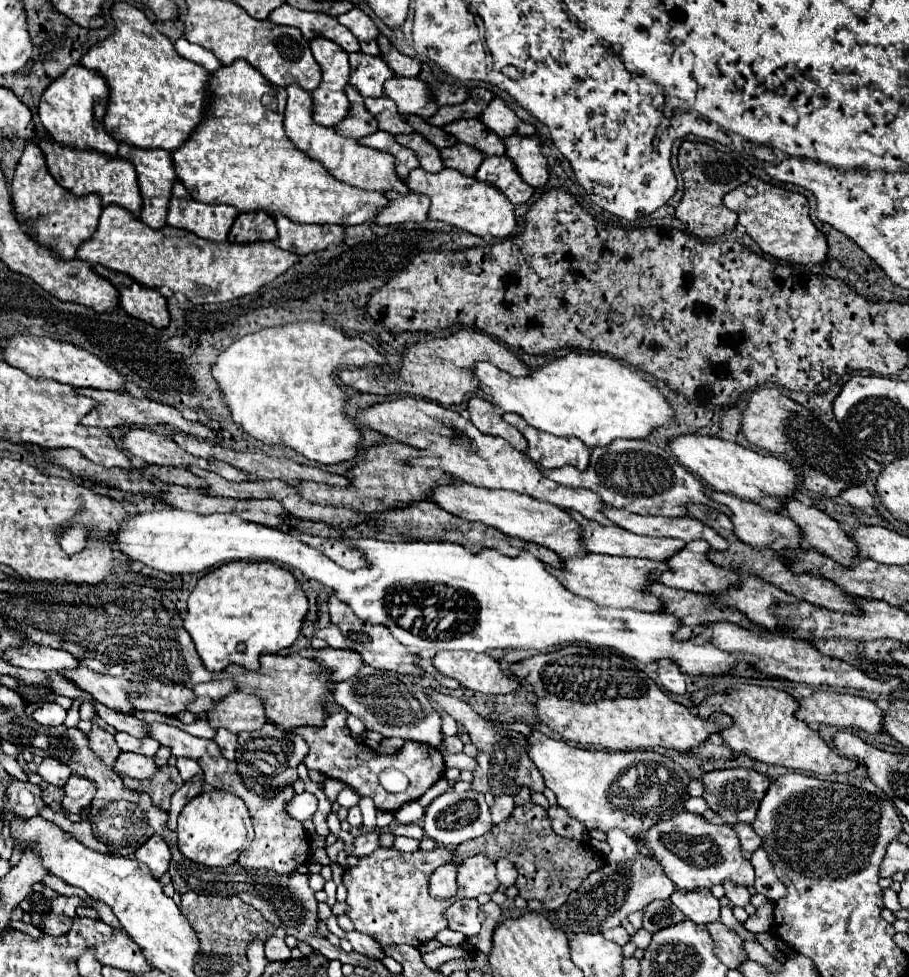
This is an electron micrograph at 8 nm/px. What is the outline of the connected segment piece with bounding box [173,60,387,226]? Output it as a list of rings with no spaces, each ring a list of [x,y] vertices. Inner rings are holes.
[[[235,60],[231,66],[223,66],[211,74],[211,104],[205,120],[195,128],[191,140],[173,152],[173,164],[177,178],[185,184],[187,192],[207,204],[231,204],[239,212],[281,212],[299,224],[341,224],[355,226],[373,220],[385,206],[387,196],[381,192],[367,192],[363,188],[351,188],[341,180],[335,180],[317,160],[311,160],[291,144],[285,136],[283,114],[287,94],[285,88],[269,84],[257,68],[245,60]]]

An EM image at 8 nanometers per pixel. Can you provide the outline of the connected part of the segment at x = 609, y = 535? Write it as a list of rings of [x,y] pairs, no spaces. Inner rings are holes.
[[[579,512],[571,514],[581,530],[581,544],[587,552],[611,554],[611,556],[635,556],[649,560],[667,560],[675,552],[679,552],[685,542],[673,538],[649,538],[631,534],[619,526],[603,526],[595,520],[587,520],[579,516]]]

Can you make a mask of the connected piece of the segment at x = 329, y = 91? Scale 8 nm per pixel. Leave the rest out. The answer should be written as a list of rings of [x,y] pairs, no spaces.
[[[323,36],[311,40],[311,50],[323,72],[323,82],[311,92],[315,102],[315,120],[321,126],[335,126],[347,116],[351,104],[345,94],[349,80],[349,54]]]

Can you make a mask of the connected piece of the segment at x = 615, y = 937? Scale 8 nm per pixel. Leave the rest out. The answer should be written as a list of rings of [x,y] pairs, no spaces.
[[[615,926],[615,928],[607,930],[603,936],[605,936],[607,940],[613,940],[613,942],[617,942],[619,946],[625,946],[625,944],[629,942],[629,938],[631,938],[623,926]]]

